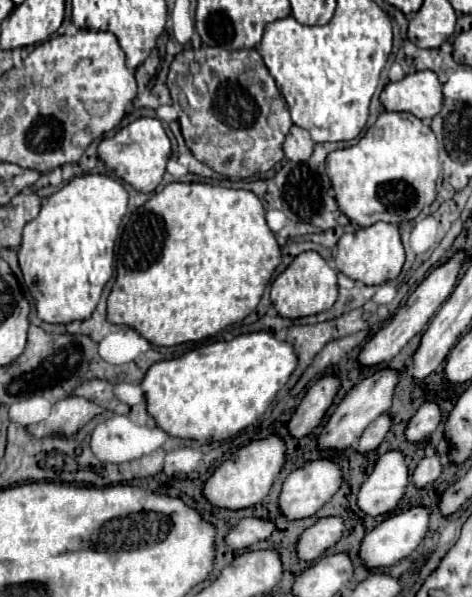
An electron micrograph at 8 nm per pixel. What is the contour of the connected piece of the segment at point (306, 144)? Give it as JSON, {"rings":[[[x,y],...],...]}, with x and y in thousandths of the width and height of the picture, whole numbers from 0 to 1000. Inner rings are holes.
{"rings":[[[629,209],[617,213],[617,219],[608,223],[604,229],[604,240],[600,240],[600,253],[604,253],[604,263],[612,270],[625,270],[625,273],[638,273],[638,270],[650,270],[663,256],[663,233],[655,229],[655,223]]]}

